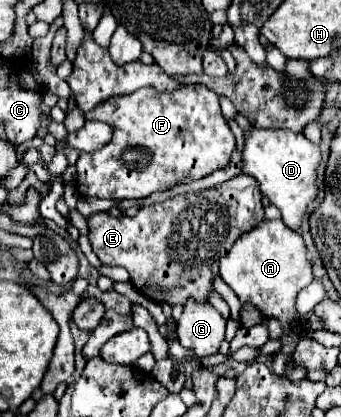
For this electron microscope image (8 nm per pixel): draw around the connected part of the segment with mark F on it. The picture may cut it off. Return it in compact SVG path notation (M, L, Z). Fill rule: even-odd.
M202 84L182 86L180 90L176 90L176 94L164 94L154 90L152 86L144 86L142 90L126 94L124 98L112 98L112 102L96 106L96 110L92 110L92 114L86 114L86 118L112 124L114 136L108 146L92 154L80 154L76 162L76 188L84 196L110 200L146 198L154 192L164 192L176 184L200 180L224 168L236 148L236 140L226 124L226 118L220 112L218 96Z

